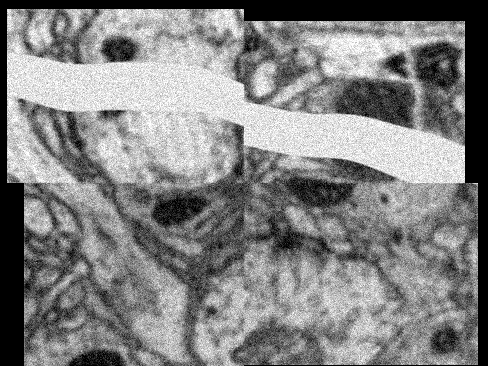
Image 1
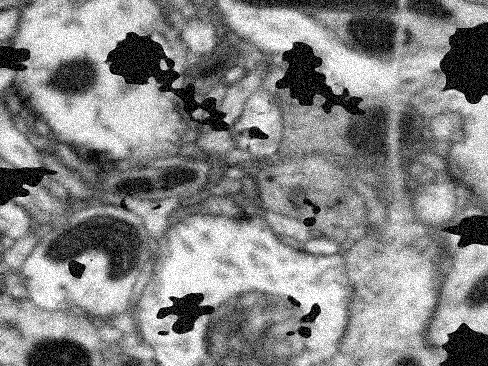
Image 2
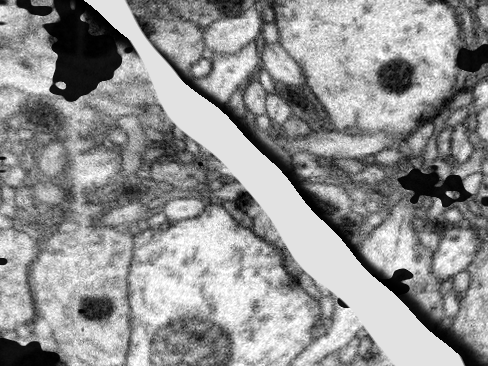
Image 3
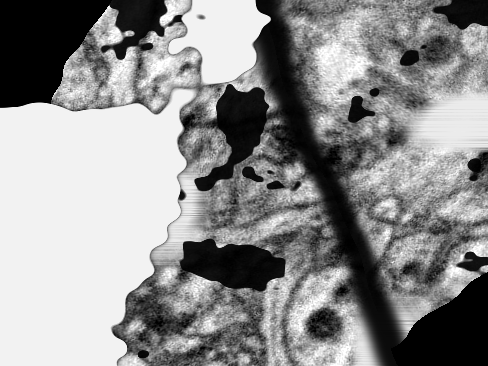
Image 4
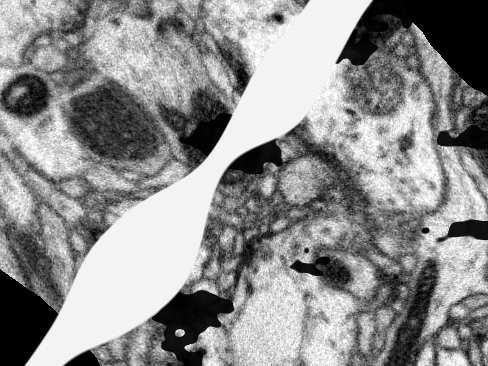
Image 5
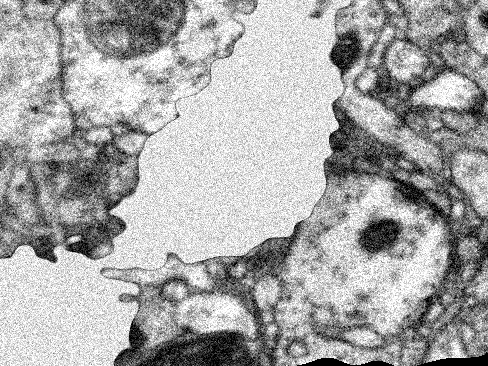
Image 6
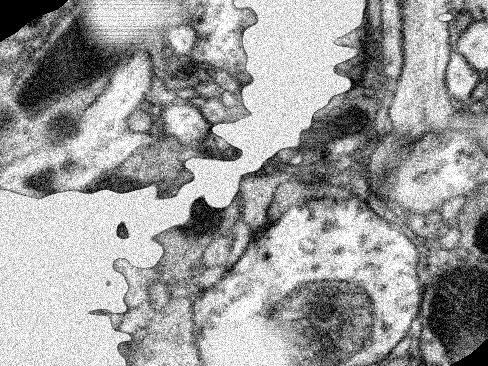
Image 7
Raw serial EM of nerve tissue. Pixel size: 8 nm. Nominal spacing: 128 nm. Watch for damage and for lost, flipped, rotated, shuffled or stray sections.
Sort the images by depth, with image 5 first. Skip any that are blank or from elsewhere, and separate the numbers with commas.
5, 1, 7, 2, 6, 3, 4

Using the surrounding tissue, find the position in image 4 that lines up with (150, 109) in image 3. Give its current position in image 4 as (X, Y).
(377, 161)

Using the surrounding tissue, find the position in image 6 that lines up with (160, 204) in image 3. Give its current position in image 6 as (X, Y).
(115, 154)

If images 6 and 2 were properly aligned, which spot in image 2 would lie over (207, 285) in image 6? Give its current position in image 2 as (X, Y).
(263, 58)

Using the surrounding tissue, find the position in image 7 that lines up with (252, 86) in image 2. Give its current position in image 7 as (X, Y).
(184, 103)

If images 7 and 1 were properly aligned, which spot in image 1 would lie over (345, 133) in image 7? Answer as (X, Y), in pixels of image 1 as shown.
(180, 214)

